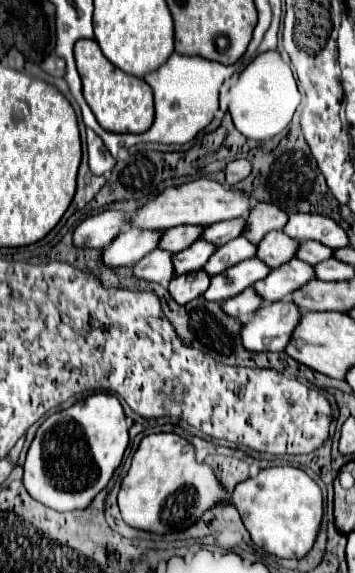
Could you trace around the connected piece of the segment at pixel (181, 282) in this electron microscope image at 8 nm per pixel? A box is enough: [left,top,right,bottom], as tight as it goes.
[169,271,209,305]

